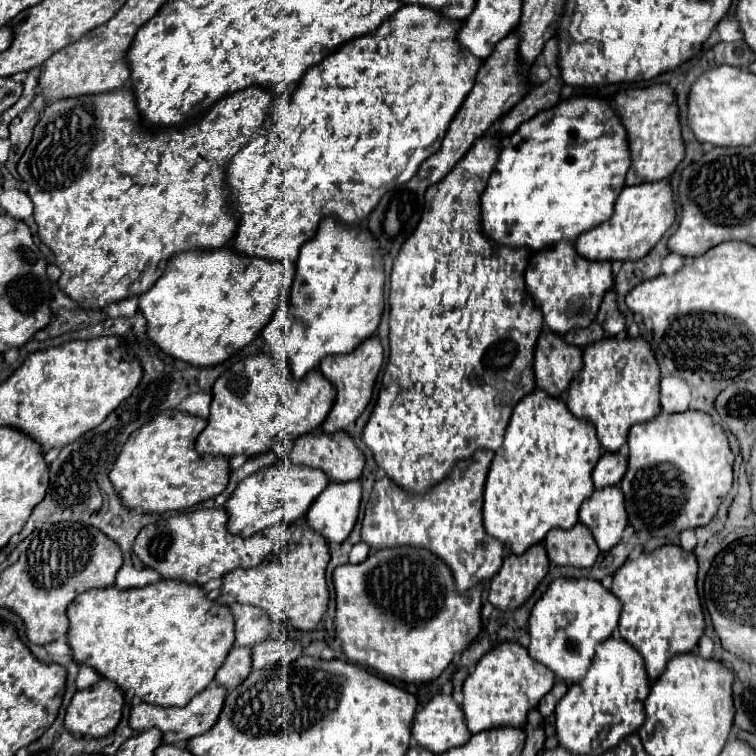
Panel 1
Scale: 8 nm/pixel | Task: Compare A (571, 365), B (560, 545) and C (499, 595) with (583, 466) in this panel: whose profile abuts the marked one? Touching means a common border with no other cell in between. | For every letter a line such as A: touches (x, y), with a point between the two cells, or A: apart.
A: touches (548, 393)
B: touches (560, 528)
C: touches (525, 550)

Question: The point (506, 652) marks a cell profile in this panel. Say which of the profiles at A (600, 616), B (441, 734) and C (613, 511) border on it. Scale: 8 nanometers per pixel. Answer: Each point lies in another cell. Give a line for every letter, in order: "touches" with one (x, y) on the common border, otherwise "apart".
A: touches (541, 663)
B: touches (465, 720)
C: apart

